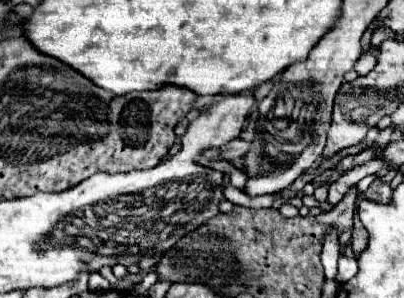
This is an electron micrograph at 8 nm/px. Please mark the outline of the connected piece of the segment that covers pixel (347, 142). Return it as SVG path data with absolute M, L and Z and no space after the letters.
M338 110L332 116L332 126L328 130L328 142L326 142L326 148L324 148L322 156L328 158L328 156L334 156L342 148L356 146L366 138L366 134L368 134L366 124L352 122L352 116Z

